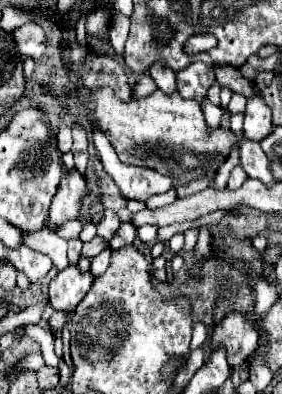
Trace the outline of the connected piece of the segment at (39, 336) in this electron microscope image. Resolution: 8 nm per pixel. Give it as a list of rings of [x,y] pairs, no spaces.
[[[28,323],[28,325],[24,327],[24,331],[26,331],[26,335],[30,335],[34,341],[40,343],[40,349],[42,349],[42,355],[44,355],[44,359],[46,359],[46,365],[58,367],[60,359],[58,359],[56,353],[54,353],[54,335],[48,333],[46,329],[38,327],[38,325],[32,325],[32,323]]]

